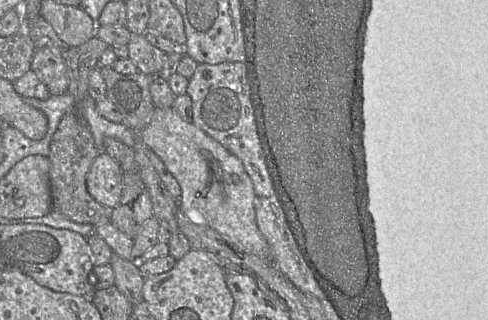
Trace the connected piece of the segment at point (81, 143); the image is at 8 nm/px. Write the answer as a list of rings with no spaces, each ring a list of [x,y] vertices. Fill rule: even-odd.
[[[75,113],[62,117],[49,145],[49,183],[52,210],[76,223],[99,225],[109,220],[109,209],[98,203],[87,191],[86,177],[99,153],[88,124]]]

